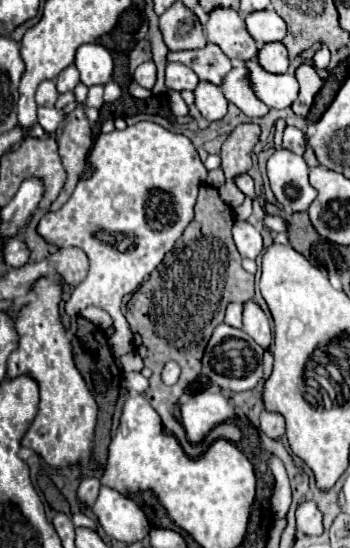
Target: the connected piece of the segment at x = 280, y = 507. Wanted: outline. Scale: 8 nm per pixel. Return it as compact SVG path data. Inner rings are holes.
M270 454L268 466L270 466L270 470L274 472L274 478L276 478L274 494L272 494L272 500L270 500L272 510L274 510L276 518L286 518L288 508L290 508L290 502L292 502L292 492L290 492L286 468L284 468L284 464L274 454Z

